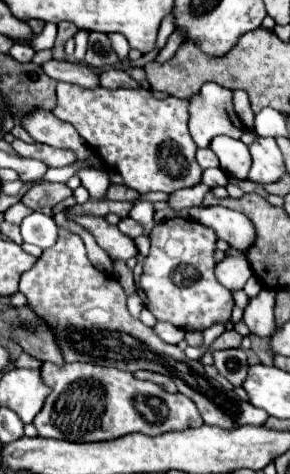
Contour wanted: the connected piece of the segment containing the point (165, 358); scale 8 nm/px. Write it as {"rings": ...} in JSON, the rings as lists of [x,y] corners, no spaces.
{"rings":[[[59,230],[57,242],[21,276],[19,292],[25,294],[29,308],[53,330],[65,362],[89,362],[127,372],[151,370],[165,374],[175,382],[181,394],[195,402],[203,422],[211,426],[227,430],[245,424],[263,426],[269,418],[265,410],[243,402],[235,392],[227,392],[219,382],[207,378],[201,362],[189,360],[179,346],[163,342],[151,328],[133,318],[125,304],[125,290],[113,276],[97,270],[89,262],[85,244],[77,234]]]}

